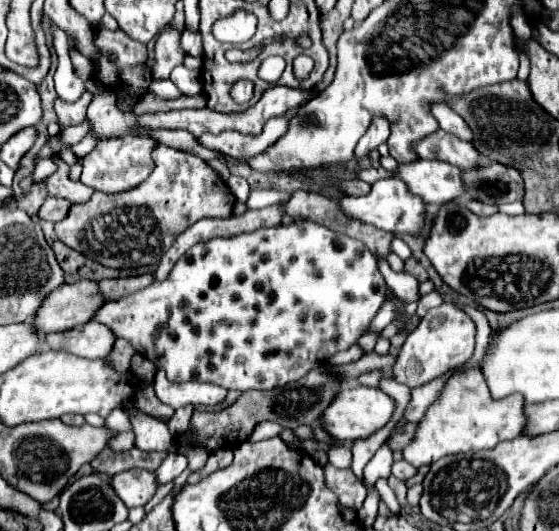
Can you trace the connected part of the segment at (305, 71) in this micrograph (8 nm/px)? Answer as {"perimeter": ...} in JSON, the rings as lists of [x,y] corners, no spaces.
{"perimeter":[[[301,54],[301,56],[297,56],[297,58],[293,60],[293,72],[295,72],[295,76],[297,76],[299,80],[305,80],[305,78],[311,74],[311,70],[313,70],[313,60],[311,60],[309,56]]]}

